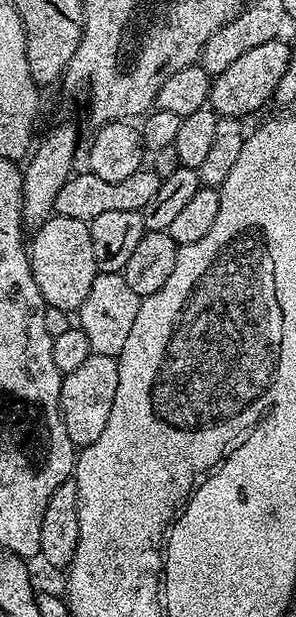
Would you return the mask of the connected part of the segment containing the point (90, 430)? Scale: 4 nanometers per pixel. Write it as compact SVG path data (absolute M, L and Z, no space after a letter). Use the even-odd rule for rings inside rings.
M92 352L86 359L86 363L82 363L82 367L63 374L60 410L66 435L70 435L73 445L83 447L94 443L94 439L98 439L98 435L106 431L106 423L110 419L110 407L114 407L114 395L118 392L119 366L117 358Z

